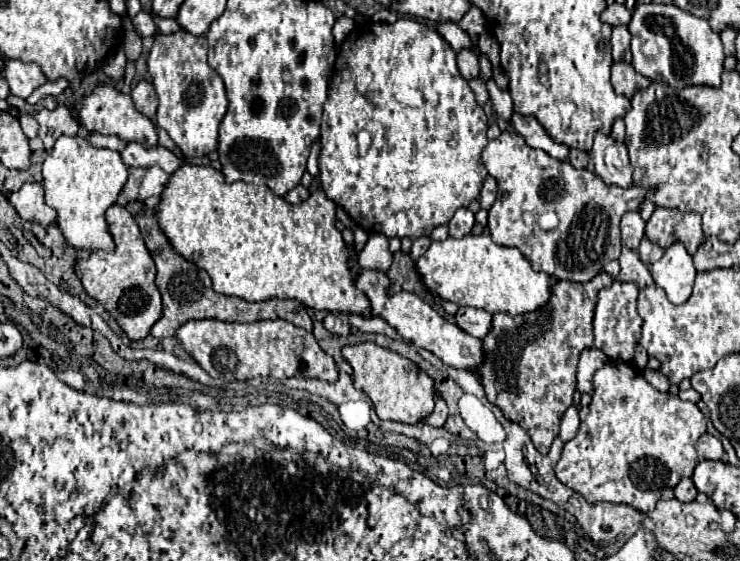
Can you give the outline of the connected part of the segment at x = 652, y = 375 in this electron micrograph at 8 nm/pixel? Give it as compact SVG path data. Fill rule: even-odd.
M643 369L643 377L661 393L667 393L669 391L669 381L659 373L659 371L653 371L653 369Z

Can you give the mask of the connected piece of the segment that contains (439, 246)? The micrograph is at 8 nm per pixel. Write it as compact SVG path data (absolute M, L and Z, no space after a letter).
M485 233L481 235L465 235L461 239L445 239L445 241L431 241L429 249L417 259L417 269L425 281L425 285L435 291L441 299L453 301L459 307L477 307L487 313L511 313L523 315L533 313L543 307L551 297L553 277L543 271L533 271L531 261L517 249L517 247L503 247L493 243L493 239Z

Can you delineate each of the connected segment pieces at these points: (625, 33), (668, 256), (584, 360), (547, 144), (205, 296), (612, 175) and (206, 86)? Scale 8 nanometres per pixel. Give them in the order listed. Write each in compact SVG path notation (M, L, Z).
M617 25L613 27L613 35L611 35L611 51L613 51L613 59L615 61L625 61L631 63L631 33L627 29L627 25Z
M679 241L667 247L663 257L651 265L655 283L667 293L673 305L681 305L689 299L695 273L697 271L693 267L693 259Z
M597 347L581 351L579 367L577 367L577 389L581 393L593 393L593 373L605 367L607 363L609 363L609 357Z
M513 113L511 115L511 125L513 129L523 135L525 143L529 147L535 147L535 149L543 149L545 153L553 155L555 159L561 159L561 161L567 161L567 155L569 155L569 147L561 145L561 143L555 143L547 133L545 129L541 127L541 123L533 117L533 115L519 115L519 113Z
M129 201L125 205L129 209L129 213L137 219L141 233L145 237L145 243L149 247L149 253L153 255L153 261L157 265L157 287L161 291L163 297L163 315L161 319L151 327L151 335L153 337L173 337L175 331L193 319L219 319L219 321L261 321L261 319L287 319L297 327L303 327L305 331L313 329L313 321L305 309L303 303L295 301L295 299L269 299L269 301L261 301L261 303L249 303L241 297L229 297L229 295L219 295L213 291L211 285L211 277L207 275L205 269L197 267L193 261L183 259L173 245L169 243L169 239L163 235L163 231L159 229L155 211L145 207L145 203L141 201Z
M597 133L593 149L589 151L595 173L603 179L607 185L617 185L617 187L631 187L631 163L627 157L627 147L625 143L617 143L611 135Z
M187 31L157 35L149 53L149 73L159 95L157 125L169 133L187 159L205 157L217 149L217 129L227 111L221 75L207 65L207 39Z

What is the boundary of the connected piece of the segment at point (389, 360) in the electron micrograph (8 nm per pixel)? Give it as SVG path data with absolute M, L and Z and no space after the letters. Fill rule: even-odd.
M359 343L343 347L343 357L353 367L353 385L363 391L375 405L375 411L381 419L399 421L415 425L423 421L433 411L435 381L421 371L413 361L401 357L391 349L383 349L375 343Z

